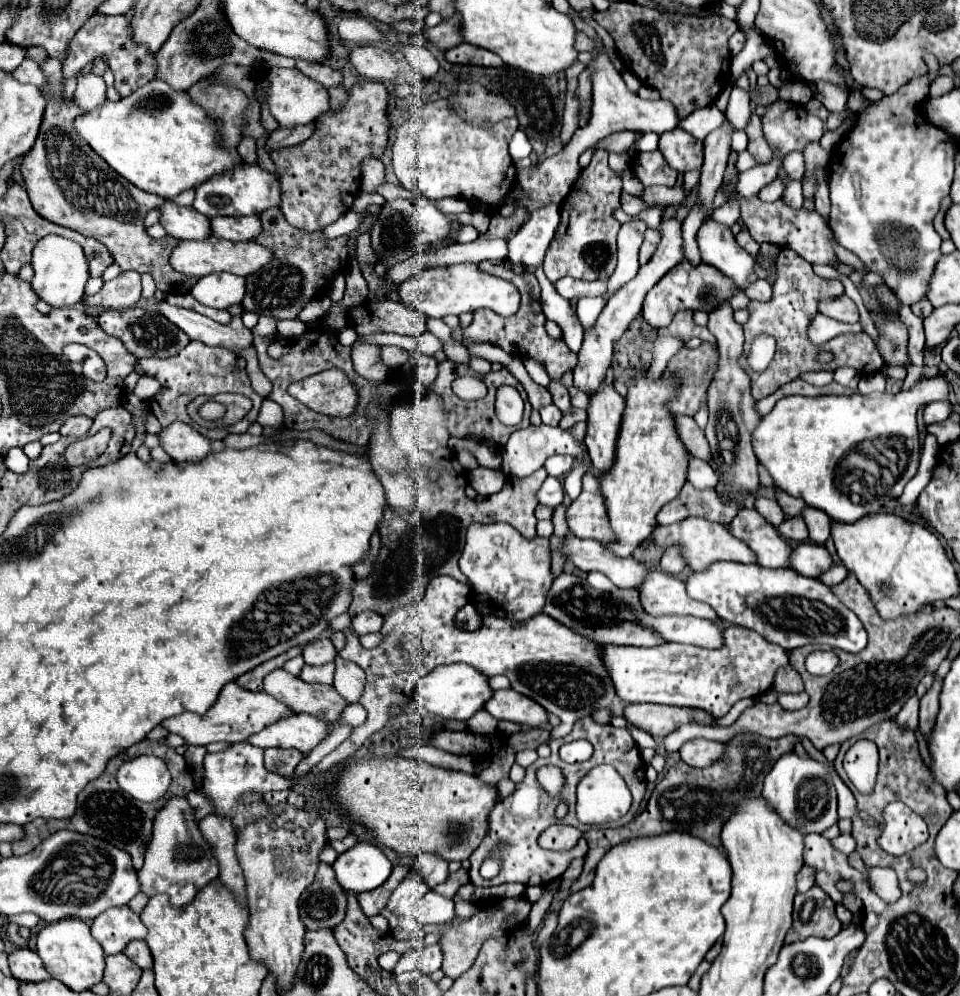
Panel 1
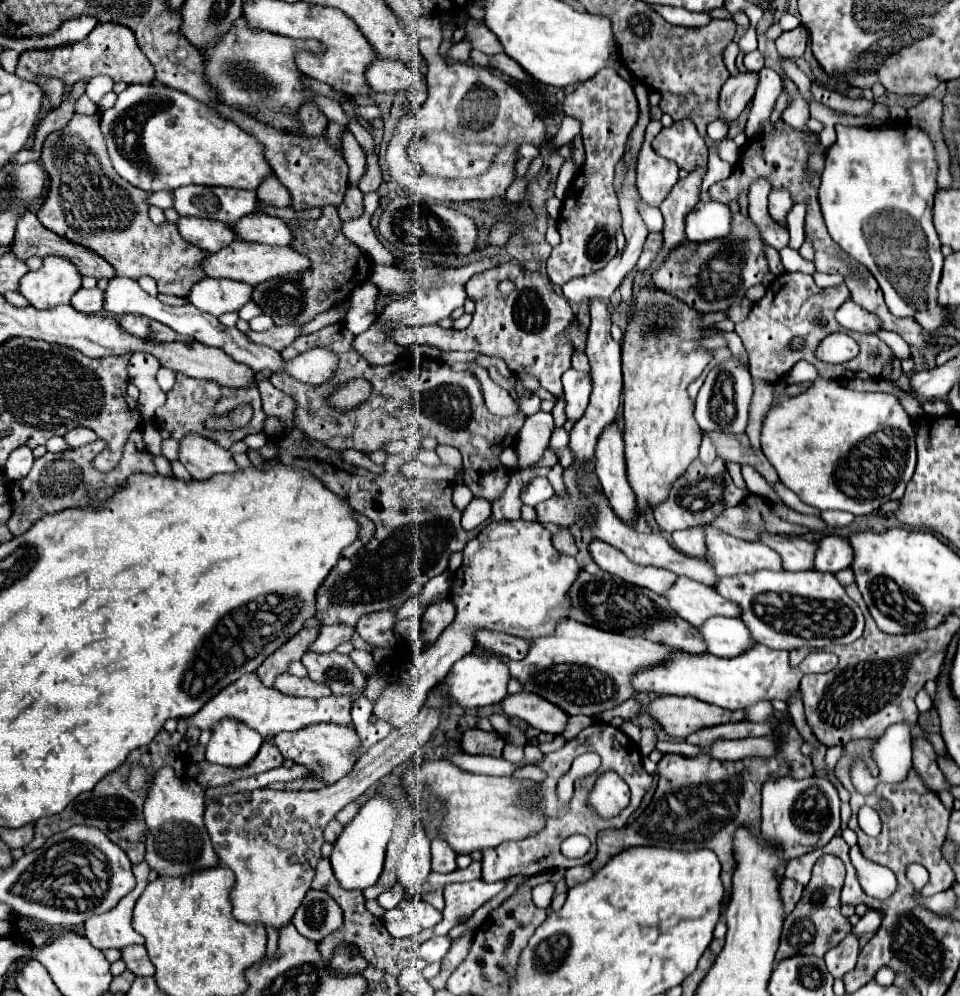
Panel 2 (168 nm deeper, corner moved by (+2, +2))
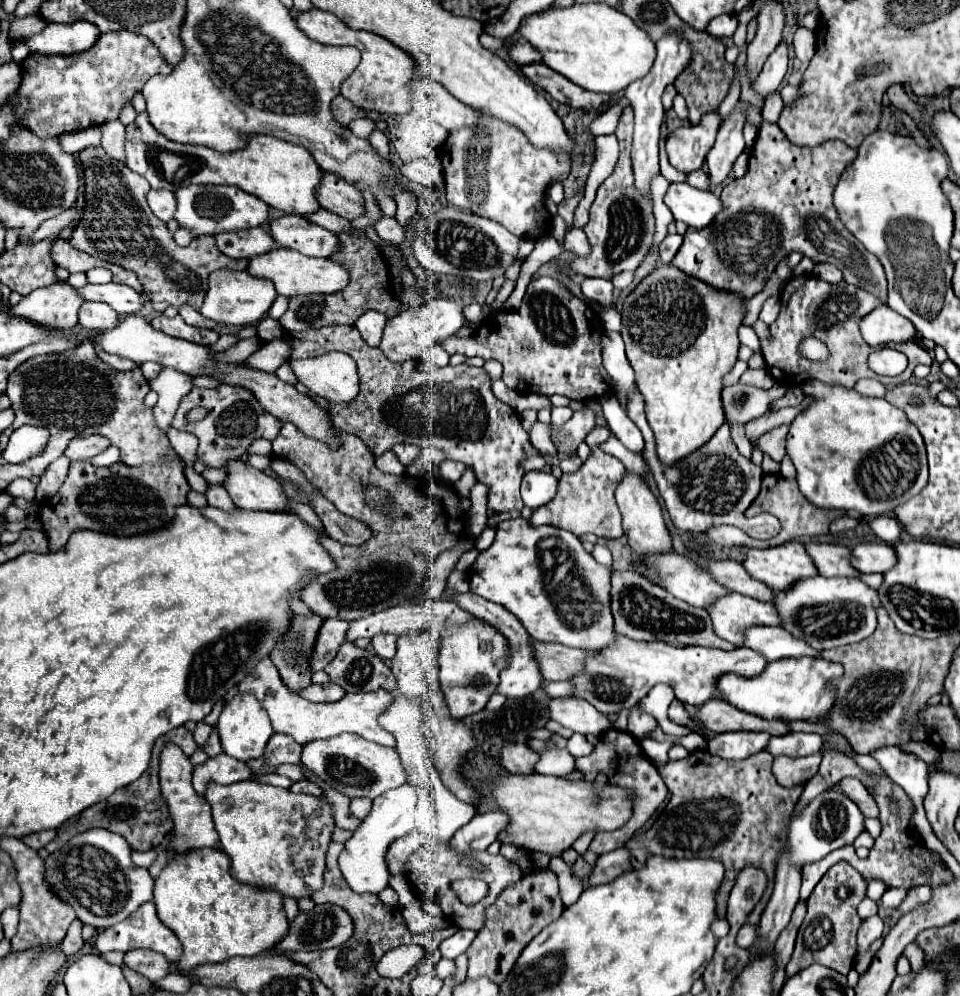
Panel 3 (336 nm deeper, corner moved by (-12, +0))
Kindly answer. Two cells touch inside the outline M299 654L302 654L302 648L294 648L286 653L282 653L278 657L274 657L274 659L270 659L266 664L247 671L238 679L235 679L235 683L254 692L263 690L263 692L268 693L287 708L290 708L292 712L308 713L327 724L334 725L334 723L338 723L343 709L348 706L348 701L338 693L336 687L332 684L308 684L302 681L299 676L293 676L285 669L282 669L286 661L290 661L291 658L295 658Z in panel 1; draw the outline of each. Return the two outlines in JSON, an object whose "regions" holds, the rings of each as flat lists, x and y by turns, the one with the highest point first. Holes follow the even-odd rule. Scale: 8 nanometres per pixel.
{"regions":[[[294,648,286,653,282,653,278,657,274,657,274,659,270,659,266,664,259,665,255,669,247,671,247,673,241,675,238,679,235,679,235,683,238,683,240,687,254,692,262,691,263,678,268,673,275,671,275,669,282,668,286,661,290,661,291,658,295,658,299,654,302,654,302,648]],[[275,669,263,678,263,692,292,712,308,713,327,724,338,723,348,701,332,684,308,684,285,669]]]}

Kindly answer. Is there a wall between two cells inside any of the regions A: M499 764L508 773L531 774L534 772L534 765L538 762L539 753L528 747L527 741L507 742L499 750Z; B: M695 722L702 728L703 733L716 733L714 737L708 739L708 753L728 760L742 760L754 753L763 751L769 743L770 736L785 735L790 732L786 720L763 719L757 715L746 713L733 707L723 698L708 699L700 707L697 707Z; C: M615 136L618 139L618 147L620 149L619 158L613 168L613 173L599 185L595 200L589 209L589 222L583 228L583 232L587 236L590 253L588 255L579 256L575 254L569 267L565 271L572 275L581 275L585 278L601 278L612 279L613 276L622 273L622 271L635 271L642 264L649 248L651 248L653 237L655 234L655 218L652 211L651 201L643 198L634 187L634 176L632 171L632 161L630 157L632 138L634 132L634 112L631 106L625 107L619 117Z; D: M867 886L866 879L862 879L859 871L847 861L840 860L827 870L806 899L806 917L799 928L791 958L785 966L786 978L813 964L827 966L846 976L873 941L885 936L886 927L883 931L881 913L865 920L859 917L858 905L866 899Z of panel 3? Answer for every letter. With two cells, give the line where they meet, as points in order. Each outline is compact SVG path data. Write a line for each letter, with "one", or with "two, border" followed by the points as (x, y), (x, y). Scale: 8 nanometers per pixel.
A: one
B: two, border (716, 734), (729, 730), (753, 730), (766, 731), (770, 735)
C: one
D: two, border (862, 920), (855, 935), (856, 948), (853, 956), (856, 959)

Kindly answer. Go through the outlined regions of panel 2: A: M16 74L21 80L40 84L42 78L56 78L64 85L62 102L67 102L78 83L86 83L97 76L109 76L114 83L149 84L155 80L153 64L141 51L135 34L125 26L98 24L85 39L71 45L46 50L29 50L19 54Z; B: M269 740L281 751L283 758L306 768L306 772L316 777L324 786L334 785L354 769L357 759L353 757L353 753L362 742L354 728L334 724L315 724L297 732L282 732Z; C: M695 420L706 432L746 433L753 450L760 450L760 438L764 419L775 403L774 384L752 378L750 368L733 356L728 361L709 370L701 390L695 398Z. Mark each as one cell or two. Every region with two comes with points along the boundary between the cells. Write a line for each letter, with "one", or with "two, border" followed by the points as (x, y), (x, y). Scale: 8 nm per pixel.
A: one
B: one
C: two, border (752, 378), (753, 392), (748, 408), (745, 432)

